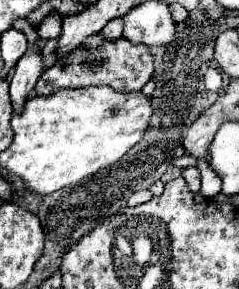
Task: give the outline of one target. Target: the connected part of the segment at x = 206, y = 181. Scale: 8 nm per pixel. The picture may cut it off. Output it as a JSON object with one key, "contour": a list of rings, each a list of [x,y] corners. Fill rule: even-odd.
{"contour":[[[197,160],[197,168],[201,172],[201,188],[200,193],[207,198],[219,194],[221,190],[221,182],[219,182],[219,176],[213,174],[213,170],[207,166],[205,160]]]}

